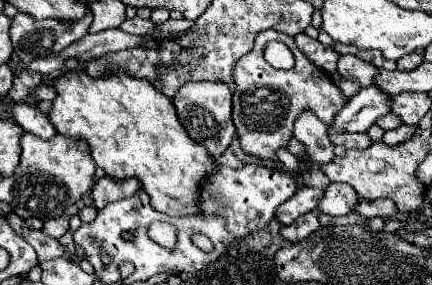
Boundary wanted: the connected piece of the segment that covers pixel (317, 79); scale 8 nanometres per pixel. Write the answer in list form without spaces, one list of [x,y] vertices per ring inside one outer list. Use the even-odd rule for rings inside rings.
[[[261,31],[255,39],[253,51],[243,55],[233,67],[233,123],[237,127],[237,135],[243,151],[257,155],[261,159],[275,159],[275,149],[285,147],[293,137],[293,123],[303,113],[303,109],[311,109],[325,125],[333,121],[333,115],[347,103],[341,89],[323,73],[319,67],[309,63],[309,59],[299,51],[293,37],[279,31]],[[269,41],[281,41],[289,45],[295,67],[293,69],[275,69],[263,59],[263,49]],[[257,89],[269,89],[279,95],[253,95]]]

